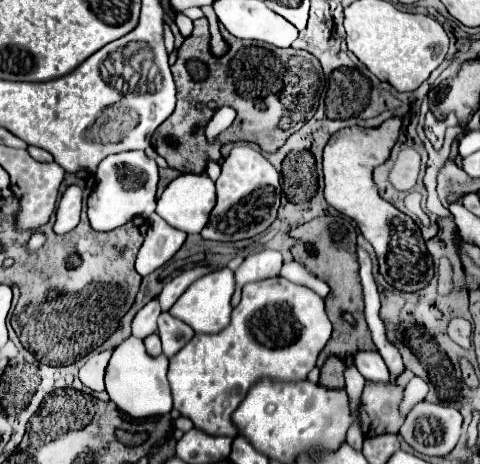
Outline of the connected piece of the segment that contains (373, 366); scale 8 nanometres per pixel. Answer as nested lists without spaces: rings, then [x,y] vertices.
[[[364,351],[364,353],[356,353],[354,357],[354,365],[358,367],[358,371],[370,379],[370,381],[388,381],[388,369],[384,365],[384,359],[380,357],[378,351]]]

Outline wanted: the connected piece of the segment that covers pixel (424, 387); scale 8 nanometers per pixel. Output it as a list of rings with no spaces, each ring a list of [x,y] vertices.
[[[414,377],[404,391],[404,401],[400,403],[400,411],[408,413],[412,409],[412,405],[416,405],[418,401],[424,401],[424,397],[428,395],[428,383],[420,377]]]

